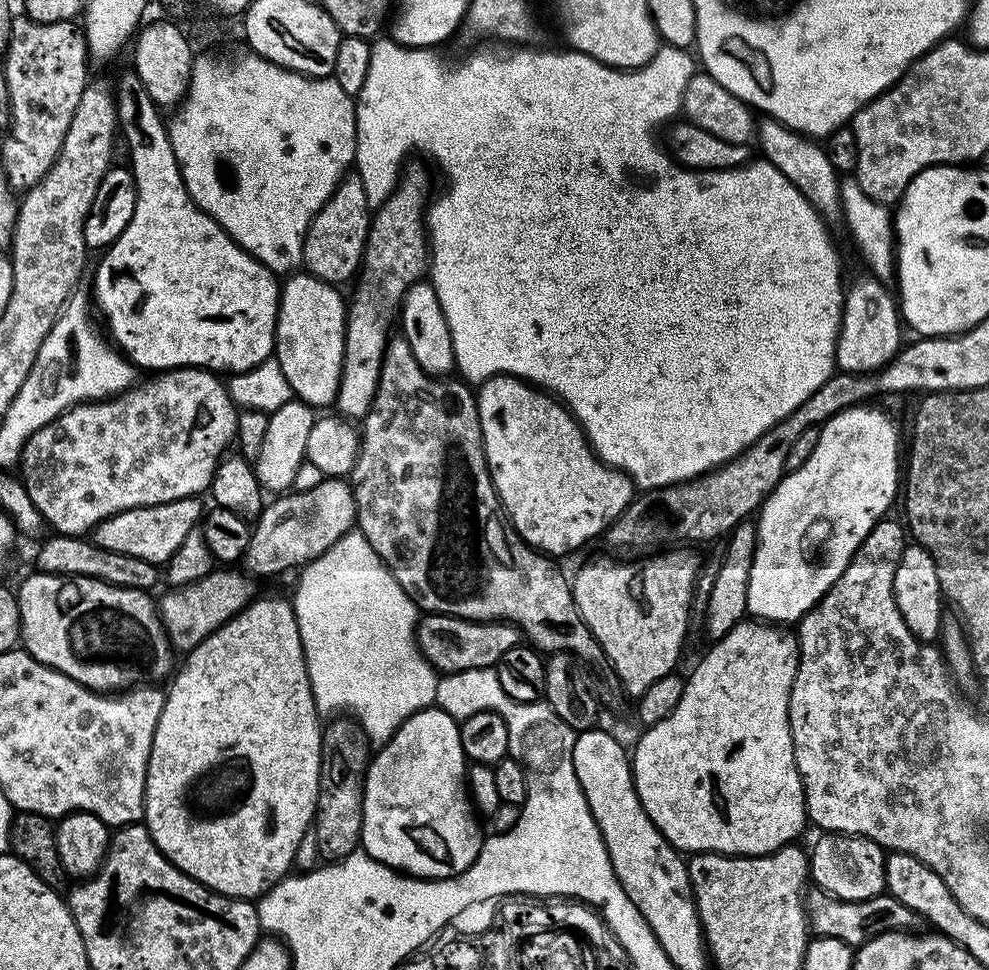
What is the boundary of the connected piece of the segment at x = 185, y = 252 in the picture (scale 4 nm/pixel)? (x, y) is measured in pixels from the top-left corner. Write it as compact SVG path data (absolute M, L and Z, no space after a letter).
M128 74L120 80L120 92L115 97L116 114L119 123L122 125L122 132L128 135L128 144L132 147L132 161L130 167L132 177L136 183L136 193L138 194L138 228L140 224L140 236L125 234L118 237L114 243L103 253L100 265L96 268L96 304L100 307L100 312L104 315L104 320L108 323L108 328L112 331L111 339L115 347L137 369L152 368L151 370L167 370L170 368L207 368L217 374L235 374L250 371L257 367L274 352L276 343L276 315L280 309L280 289L277 277L265 264L259 264L250 253L244 248L239 248L228 236L228 231L221 226L217 220L200 209L190 198L188 191L184 189L184 179L180 173L180 168L174 162L172 154L172 143L168 137L168 129L162 123L152 124L156 120L157 105L146 94L140 79L135 74Z

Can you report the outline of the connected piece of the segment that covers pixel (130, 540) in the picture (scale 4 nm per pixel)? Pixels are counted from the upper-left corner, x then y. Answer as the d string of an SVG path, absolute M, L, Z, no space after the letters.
M187 496L186 498L178 498L174 502L142 506L141 508L131 508L125 512L119 512L110 518L106 518L95 528L94 542L98 546L102 546L106 550L114 550L118 554L134 554L134 558L146 558L146 562L151 564L167 565L169 558L178 550L178 546L182 546L186 534L190 534L190 530L194 530L201 523L206 512L206 507L204 508L202 501L203 499L200 496Z

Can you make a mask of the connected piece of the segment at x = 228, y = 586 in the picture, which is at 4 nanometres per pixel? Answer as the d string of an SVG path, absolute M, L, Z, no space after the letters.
M213 570L193 584L173 587L158 600L158 615L164 624L168 642L177 653L187 654L196 648L210 633L218 630L227 620L238 615L247 604L252 603L253 577L237 570Z

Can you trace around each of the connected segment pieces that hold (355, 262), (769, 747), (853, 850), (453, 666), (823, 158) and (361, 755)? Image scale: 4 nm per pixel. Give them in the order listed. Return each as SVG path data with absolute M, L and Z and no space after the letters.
M349 171L330 194L330 198L314 214L304 235L304 263L307 275L317 276L322 282L344 286L352 275L361 271L364 247L368 244L368 232L372 228L374 212L366 198L366 186L355 171Z
M745 619L726 638L715 641L712 649L696 664L692 673L687 673L682 690L682 699L678 706L662 718L662 722L649 724L643 729L636 749L631 749L630 763L632 766L632 781L636 787L638 798L646 810L646 814L673 848L684 854L697 852L722 852L726 856L766 856L777 852L785 844L793 843L796 835L806 825L804 811L804 787L798 774L798 766L794 762L794 742L790 738L790 722L788 721L788 703L790 702L790 686L794 686L794 674L800 661L800 646L795 635L792 636L787 627L777 626L771 622L757 622L755 619Z
M825 832L817 837L816 845L810 848L808 867L811 883L819 891L829 892L834 898L850 902L885 895L886 852L878 842L845 832Z
M428 614L419 621L416 629L416 644L420 647L420 653L440 674L495 668L502 654L517 647L521 640L522 633L516 625L499 620L463 620L460 616Z
M769 123L768 133L764 136L763 159L775 166L794 187L799 190L812 204L813 210L820 215L821 220L833 222L842 216L842 201L840 198L841 177L836 177L836 168L832 160L819 148L819 143L813 142L807 136L793 132L785 124Z
M336 718L332 725L325 727L320 742L320 789L316 803L314 831L318 850L325 861L345 860L351 852L361 847L360 831L364 825L364 779L368 777L370 745L363 728L351 718Z

